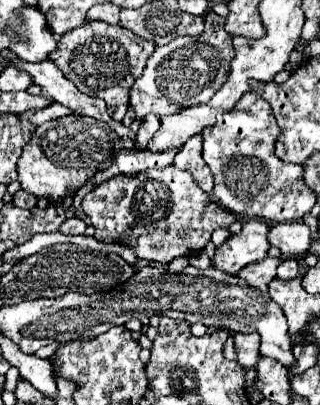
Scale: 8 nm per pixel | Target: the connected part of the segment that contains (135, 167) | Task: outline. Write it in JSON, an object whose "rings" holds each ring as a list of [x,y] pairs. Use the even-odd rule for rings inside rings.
{"rings":[[[131,150],[131,152],[119,152],[117,158],[113,160],[113,164],[103,170],[103,172],[97,172],[93,178],[89,178],[87,182],[93,184],[93,186],[99,186],[101,182],[117,176],[117,174],[139,174],[139,172],[145,172],[145,170],[151,170],[151,168],[167,168],[169,164],[173,164],[173,158],[175,158],[177,150],[169,150],[167,154],[151,154],[149,150]]]}

